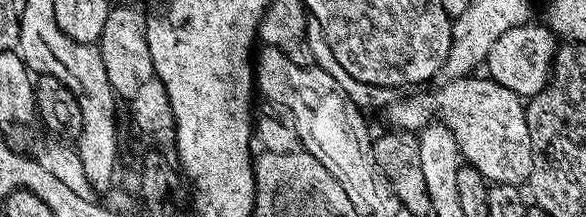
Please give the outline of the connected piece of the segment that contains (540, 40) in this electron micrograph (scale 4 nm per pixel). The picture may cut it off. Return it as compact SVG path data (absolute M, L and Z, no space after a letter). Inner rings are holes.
M533 24L516 25L503 31L503 35L499 35L495 43L491 43L484 64L488 76L492 77L495 83L507 87L507 91L515 91L522 99L534 97L539 91L543 91L553 72L553 60L559 44L548 24Z

